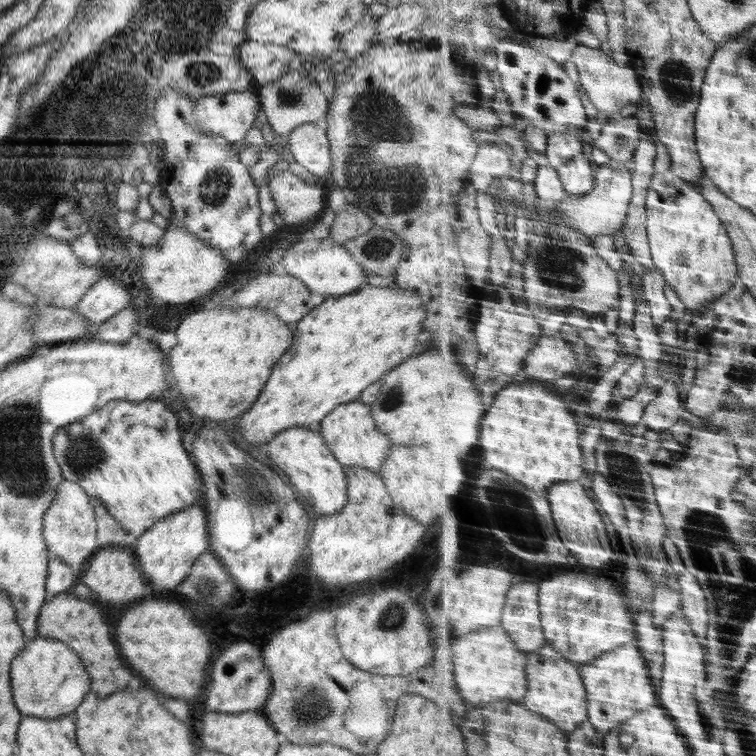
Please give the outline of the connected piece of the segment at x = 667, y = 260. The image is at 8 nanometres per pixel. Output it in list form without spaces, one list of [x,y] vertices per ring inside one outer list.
[[[657,172],[649,190],[647,207],[653,259],[666,282],[680,296],[689,312],[703,308],[707,302],[716,304],[716,301],[734,288],[740,272],[738,272],[737,254],[733,239],[713,203],[699,189],[683,180],[682,177],[672,174],[672,172]]]

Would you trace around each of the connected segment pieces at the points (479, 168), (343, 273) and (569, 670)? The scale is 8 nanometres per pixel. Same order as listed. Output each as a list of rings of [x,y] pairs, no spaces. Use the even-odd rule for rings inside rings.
[[[496,143],[481,144],[481,148],[482,152],[478,153],[478,158],[472,166],[471,178],[474,182],[472,185],[482,191],[485,191],[484,188],[488,188],[488,186],[497,190],[500,187],[499,181],[513,169],[511,155],[504,150],[494,150],[494,148],[498,148]]]
[[[309,236],[296,241],[286,249],[282,264],[286,274],[297,278],[318,298],[337,297],[358,291],[367,282],[364,268],[352,258],[351,254],[332,237],[315,239]]]
[[[547,643],[541,649],[529,653],[529,693],[522,702],[530,710],[546,715],[566,732],[574,732],[589,720],[589,690],[584,682],[581,666],[572,663],[558,647]]]

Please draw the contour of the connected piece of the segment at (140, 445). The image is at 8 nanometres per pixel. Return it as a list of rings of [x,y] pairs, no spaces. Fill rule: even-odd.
[[[148,398],[148,400],[145,400],[144,402],[128,402],[124,400],[107,402],[102,408],[99,408],[92,414],[89,414],[76,422],[72,422],[72,424],[60,427],[55,432],[52,441],[52,450],[64,479],[80,484],[80,487],[86,491],[86,494],[89,497],[92,497],[105,505],[106,510],[108,510],[112,517],[121,524],[123,532],[133,534],[137,538],[144,535],[158,520],[161,520],[176,511],[180,512],[187,509],[189,506],[201,503],[203,484],[200,473],[194,464],[191,454],[184,449],[184,446],[182,446],[180,430],[178,430],[178,418],[174,416],[172,409],[166,409],[164,407],[163,401],[160,399]]]

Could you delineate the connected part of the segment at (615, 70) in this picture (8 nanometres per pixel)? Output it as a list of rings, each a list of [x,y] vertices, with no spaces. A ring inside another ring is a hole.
[[[579,45],[573,54],[572,61],[579,70],[580,82],[585,88],[588,98],[599,111],[602,110],[611,119],[627,115],[640,102],[644,88],[641,80],[638,79],[637,71],[629,65],[620,66],[612,58],[611,53]]]

